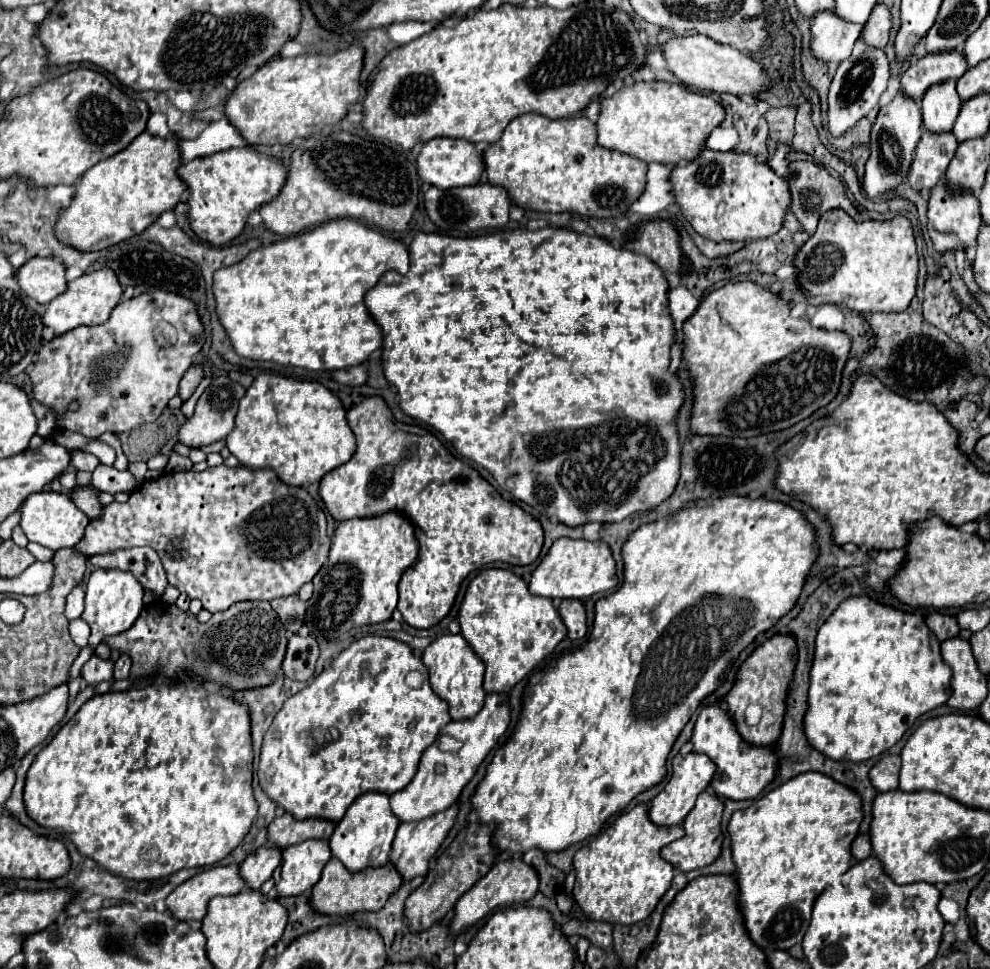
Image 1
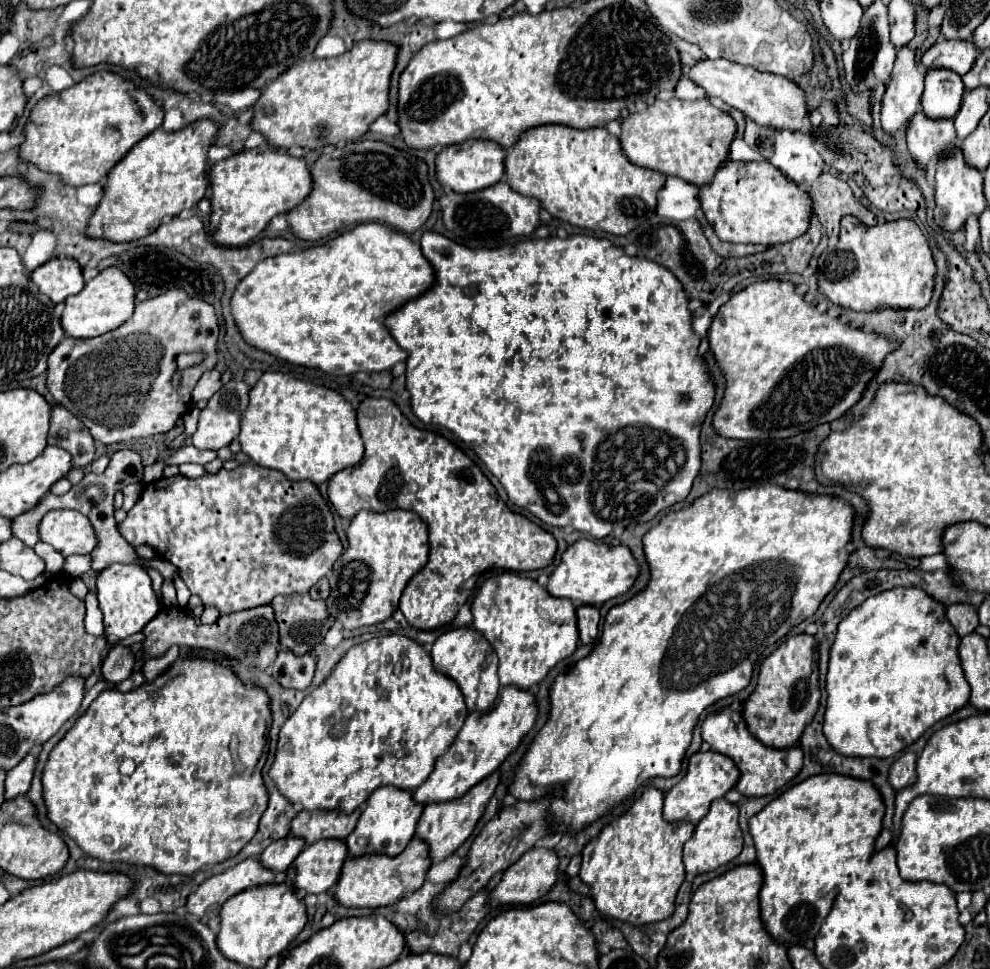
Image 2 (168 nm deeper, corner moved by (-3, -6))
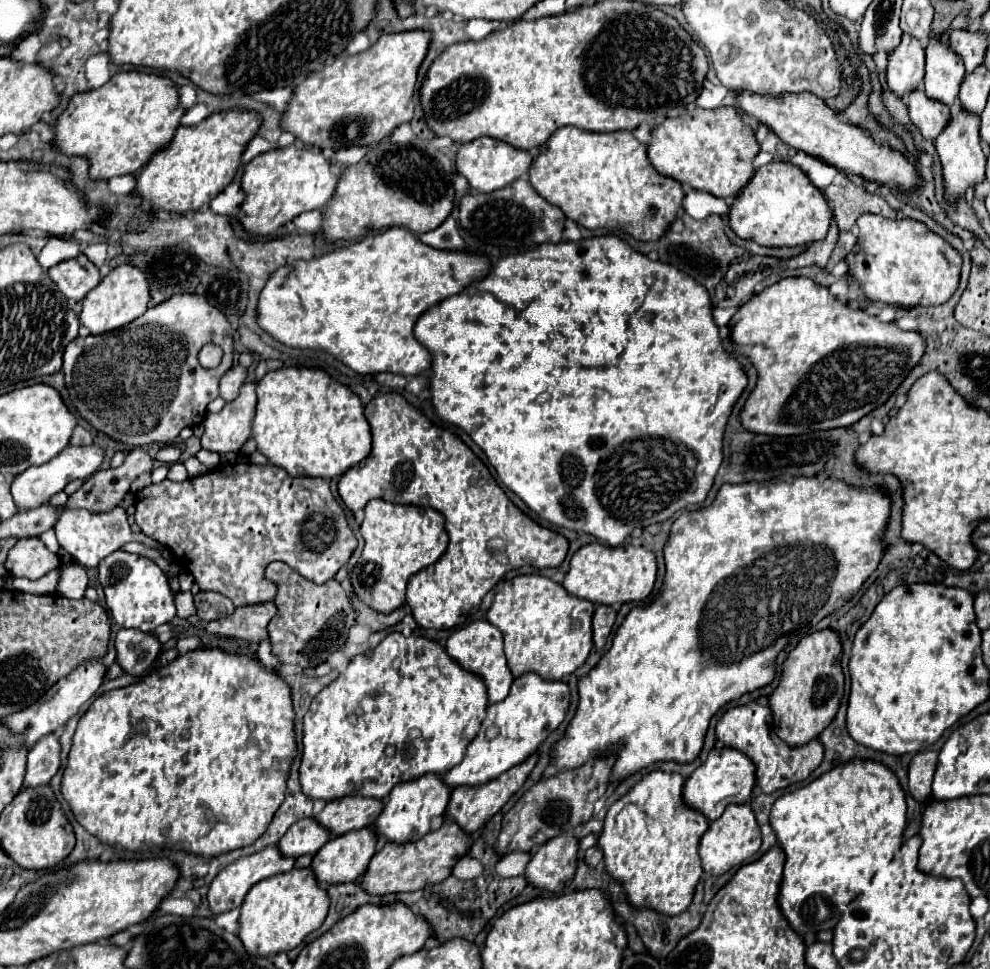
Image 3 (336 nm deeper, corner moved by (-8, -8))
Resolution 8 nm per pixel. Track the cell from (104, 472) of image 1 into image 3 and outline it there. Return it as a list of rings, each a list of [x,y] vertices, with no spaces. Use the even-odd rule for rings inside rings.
[[[116,506],[114,510],[110,512],[102,512],[102,514],[92,514],[92,512],[86,512],[86,510],[66,510],[56,526],[54,526],[54,532],[56,532],[56,538],[58,538],[58,544],[84,568],[92,568],[92,566],[98,566],[102,558],[106,558],[108,554],[112,554],[114,550],[122,548],[124,544],[129,542],[139,542],[153,547],[156,550],[160,550],[160,543],[152,538],[146,536],[144,533],[134,533],[128,526],[128,515],[126,510],[122,506]]]

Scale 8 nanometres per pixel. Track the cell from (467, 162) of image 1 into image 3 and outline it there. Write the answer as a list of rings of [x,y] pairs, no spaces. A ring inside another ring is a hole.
[[[482,136],[478,140],[472,140],[468,144],[462,144],[462,148],[456,154],[456,174],[464,176],[472,190],[476,192],[492,192],[502,186],[508,186],[518,176],[526,174],[532,164],[532,156],[526,150],[518,150],[506,142],[494,140],[490,136]]]

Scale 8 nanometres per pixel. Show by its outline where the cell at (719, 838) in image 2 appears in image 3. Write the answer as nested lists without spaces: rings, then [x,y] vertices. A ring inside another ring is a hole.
[[[730,804],[726,806],[724,814],[710,822],[708,830],[704,832],[700,846],[698,846],[698,854],[702,860],[702,870],[712,874],[712,876],[720,876],[724,872],[728,872],[734,866],[744,864],[754,852],[758,852],[760,848],[760,826],[750,810],[748,804]]]

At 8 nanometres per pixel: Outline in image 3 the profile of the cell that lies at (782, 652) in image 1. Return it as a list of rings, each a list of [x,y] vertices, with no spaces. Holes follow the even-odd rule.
[[[820,630],[804,636],[782,664],[780,684],[768,698],[774,716],[774,730],[788,746],[802,746],[818,738],[832,722],[844,696],[844,674],[840,666],[842,644],[834,630]]]

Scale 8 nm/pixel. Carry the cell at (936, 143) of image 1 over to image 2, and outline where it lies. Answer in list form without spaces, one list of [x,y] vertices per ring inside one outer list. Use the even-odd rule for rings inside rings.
[[[917,112],[907,128],[907,146],[921,168],[927,168],[931,158],[941,156],[955,144],[953,120],[929,120]]]

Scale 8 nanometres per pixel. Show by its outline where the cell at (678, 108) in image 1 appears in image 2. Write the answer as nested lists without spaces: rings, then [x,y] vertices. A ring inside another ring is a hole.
[[[671,98],[669,102],[655,100],[647,110],[623,120],[621,126],[621,146],[633,164],[665,176],[677,176],[695,186],[713,180],[713,172],[717,172],[729,156],[729,146],[737,132],[729,112],[713,106],[707,98],[695,102],[679,98]]]

